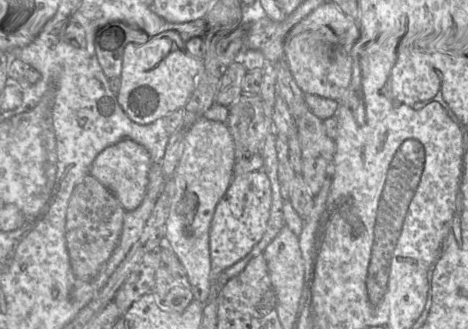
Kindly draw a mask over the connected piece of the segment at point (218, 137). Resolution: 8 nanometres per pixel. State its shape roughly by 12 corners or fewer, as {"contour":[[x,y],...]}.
{"contour":[[202,117],[172,176],[165,244],[194,298],[212,289],[211,222],[234,177],[227,124]]}

